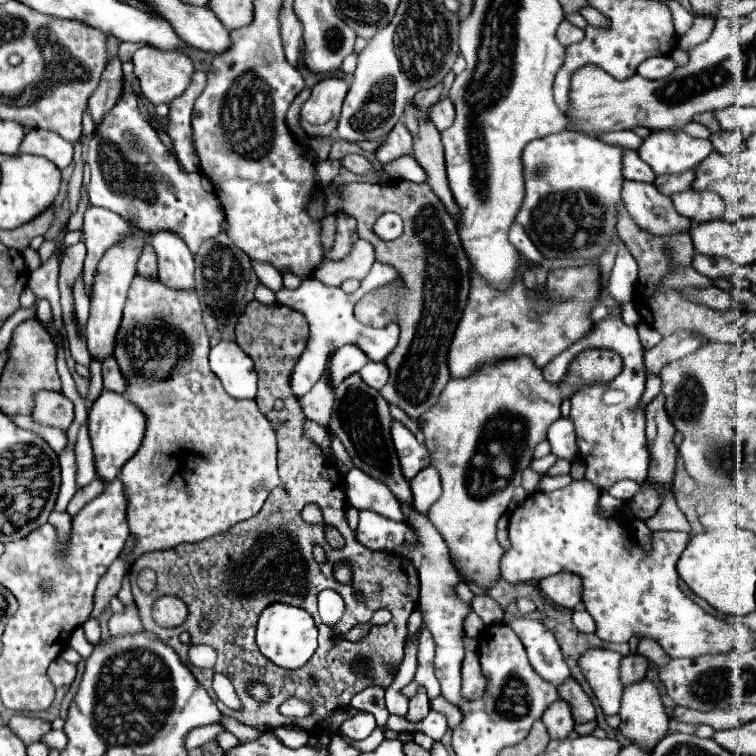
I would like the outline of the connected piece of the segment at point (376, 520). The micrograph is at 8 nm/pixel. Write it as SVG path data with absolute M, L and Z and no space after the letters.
M359 510L359 528L357 528L357 540L371 548L371 550L383 550L391 552L397 544L411 542L413 532L407 530L403 522L395 522L391 518L385 518L371 510Z

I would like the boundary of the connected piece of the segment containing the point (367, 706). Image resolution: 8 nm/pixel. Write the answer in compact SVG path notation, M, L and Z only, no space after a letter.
M367 686L363 692L359 692L359 696L355 696L351 700L351 706L353 708L359 708L359 710L365 710L365 712L371 712L377 720L379 726L383 726L389 718L389 712L385 708L385 688L381 686Z

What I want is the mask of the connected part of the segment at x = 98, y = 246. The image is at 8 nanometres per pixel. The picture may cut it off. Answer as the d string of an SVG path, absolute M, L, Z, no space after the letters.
M87 208L83 216L83 242L87 246L85 258L85 294L91 296L93 276L97 272L97 264L107 252L107 248L121 244L127 236L131 236L129 224L111 210L105 208Z

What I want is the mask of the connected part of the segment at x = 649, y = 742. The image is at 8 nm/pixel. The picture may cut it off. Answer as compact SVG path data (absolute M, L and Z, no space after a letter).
M645 678L623 690L619 716L621 734L645 752L653 752L667 734L669 716L663 708L661 694L657 686Z

